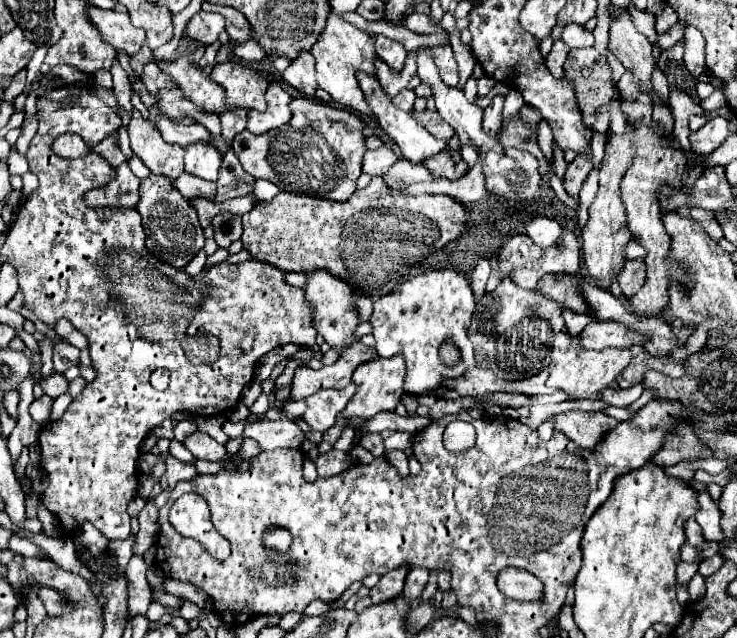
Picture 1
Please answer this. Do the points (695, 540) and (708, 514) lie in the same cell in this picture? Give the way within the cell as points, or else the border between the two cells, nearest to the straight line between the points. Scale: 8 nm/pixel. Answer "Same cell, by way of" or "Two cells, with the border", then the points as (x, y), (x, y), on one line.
Two cells, with the border (695, 516), (697, 523), (699, 523), (699, 525), (701, 526), (701, 533), (708, 542)

